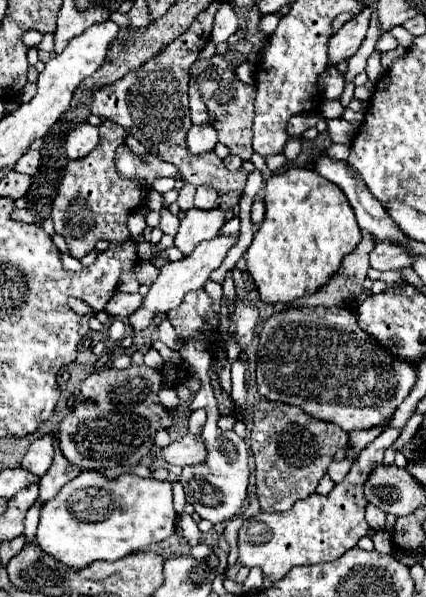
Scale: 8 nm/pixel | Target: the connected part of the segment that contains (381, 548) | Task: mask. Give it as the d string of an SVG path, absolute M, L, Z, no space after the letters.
M376 532L372 537L374 549L383 554L392 552L392 537L387 533Z

